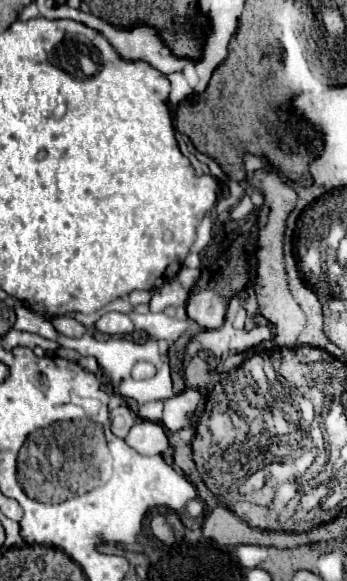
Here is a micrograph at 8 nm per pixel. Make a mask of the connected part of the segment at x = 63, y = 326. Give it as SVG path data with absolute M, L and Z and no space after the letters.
M52 318L52 322L56 324L56 330L66 334L66 336L80 338L80 336L86 334L86 326L80 324L78 320L74 320L74 318Z

